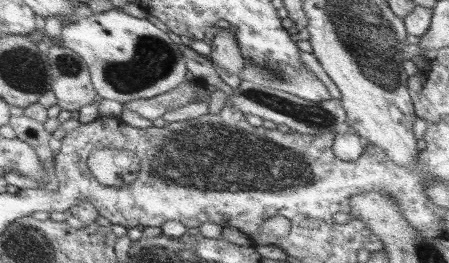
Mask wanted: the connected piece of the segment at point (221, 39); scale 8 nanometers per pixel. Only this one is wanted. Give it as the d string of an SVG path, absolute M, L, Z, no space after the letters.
M221 24L217 28L217 32L207 38L207 42L211 46L211 54L207 58L213 60L223 70L227 70L229 74L239 76L241 66L245 64L245 56L241 54L241 50L237 46L237 40L235 40L233 30Z

